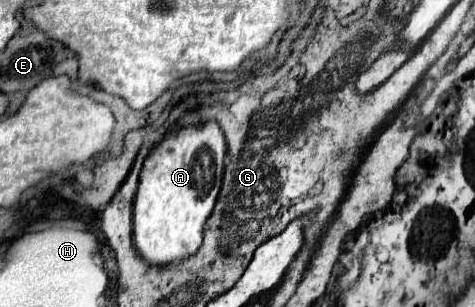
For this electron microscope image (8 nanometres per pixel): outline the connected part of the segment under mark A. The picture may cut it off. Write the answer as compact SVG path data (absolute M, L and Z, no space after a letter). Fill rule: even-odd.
M216 122L168 134L146 158L134 198L132 246L150 266L172 266L198 252L204 224L216 204L224 174L226 142Z

